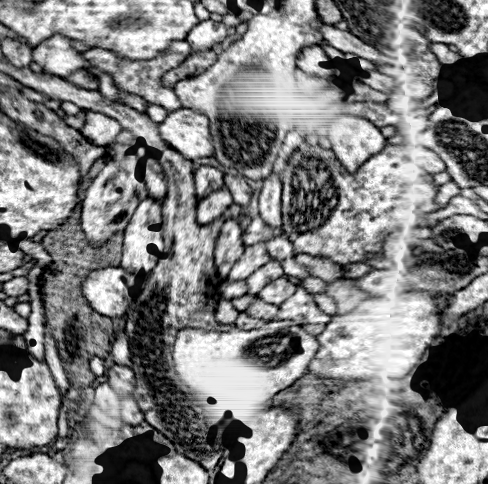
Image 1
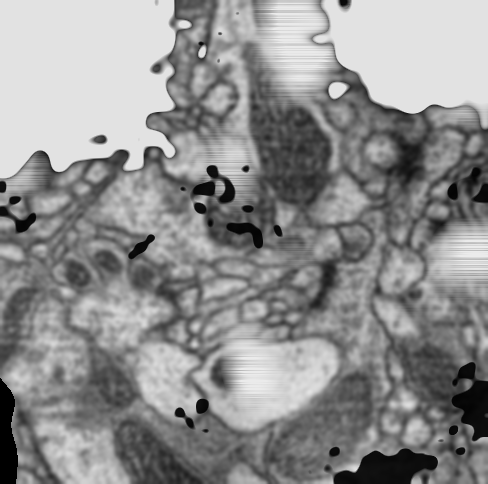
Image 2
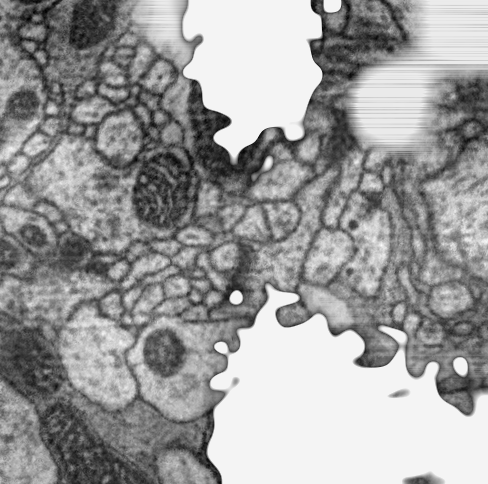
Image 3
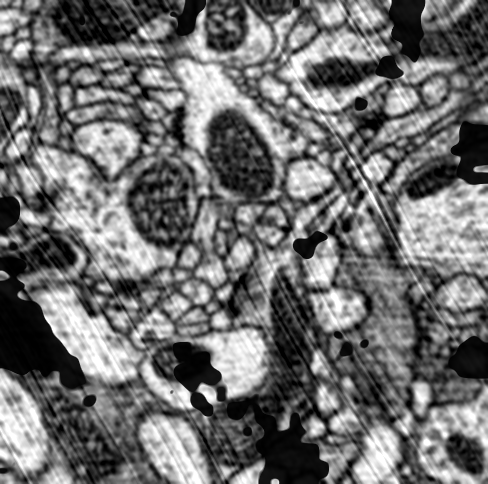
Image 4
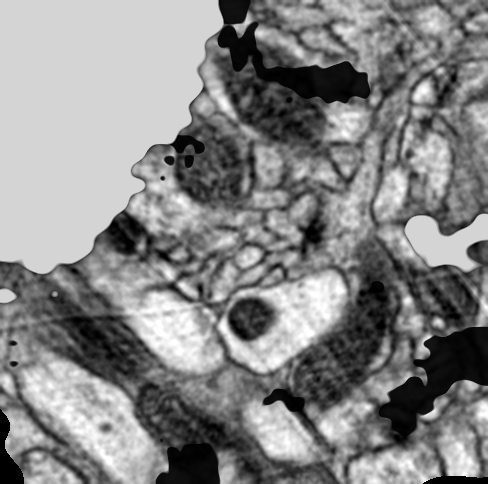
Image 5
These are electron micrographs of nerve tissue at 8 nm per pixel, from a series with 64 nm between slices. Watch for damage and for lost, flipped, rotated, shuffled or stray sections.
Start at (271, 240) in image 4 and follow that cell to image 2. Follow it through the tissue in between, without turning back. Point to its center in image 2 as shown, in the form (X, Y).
(329, 246)

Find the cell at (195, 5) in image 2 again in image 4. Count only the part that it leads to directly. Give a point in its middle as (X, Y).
(100, 4)

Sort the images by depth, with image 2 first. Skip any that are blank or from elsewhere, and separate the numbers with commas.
2, 3, 5, 1, 4

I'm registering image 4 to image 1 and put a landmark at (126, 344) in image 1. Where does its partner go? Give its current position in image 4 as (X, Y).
(313, 352)

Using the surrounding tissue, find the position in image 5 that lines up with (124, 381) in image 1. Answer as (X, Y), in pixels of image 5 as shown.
(407, 330)

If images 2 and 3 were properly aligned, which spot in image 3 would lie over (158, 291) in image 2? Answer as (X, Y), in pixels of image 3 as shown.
(89, 264)

